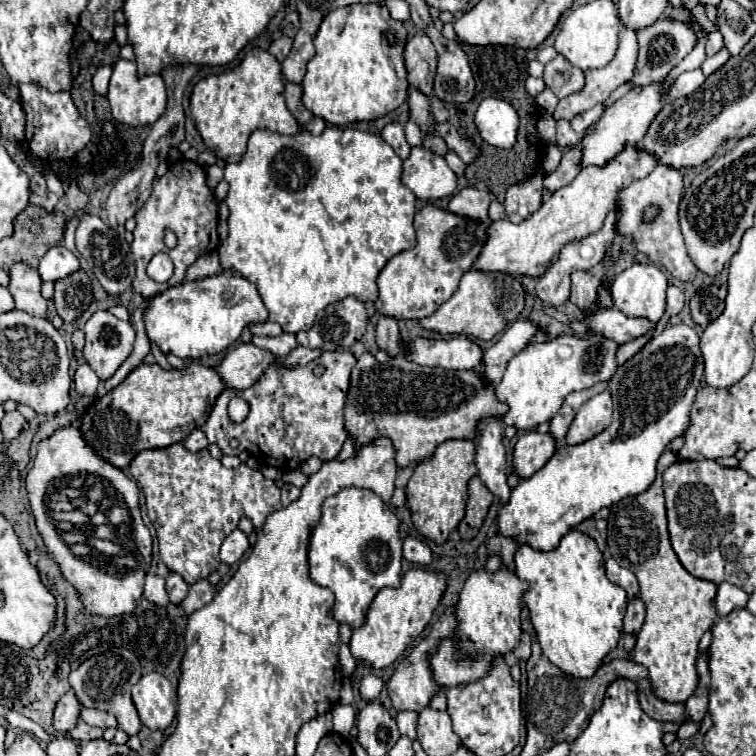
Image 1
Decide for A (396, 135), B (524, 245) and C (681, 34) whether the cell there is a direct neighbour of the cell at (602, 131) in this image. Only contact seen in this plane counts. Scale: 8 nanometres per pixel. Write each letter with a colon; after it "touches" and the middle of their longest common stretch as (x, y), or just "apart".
A: apart
B: touches (611, 159)
C: touches (647, 85)

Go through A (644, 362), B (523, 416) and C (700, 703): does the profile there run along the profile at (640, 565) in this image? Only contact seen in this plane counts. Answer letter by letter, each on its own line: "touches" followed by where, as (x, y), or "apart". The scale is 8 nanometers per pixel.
A: touches (648, 486)
B: apart
C: touches (698, 678)

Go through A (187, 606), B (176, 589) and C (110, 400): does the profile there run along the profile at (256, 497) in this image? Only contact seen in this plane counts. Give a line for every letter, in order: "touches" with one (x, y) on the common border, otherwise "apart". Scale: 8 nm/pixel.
A: touches (198, 579)
B: touches (180, 575)
C: touches (152, 449)

